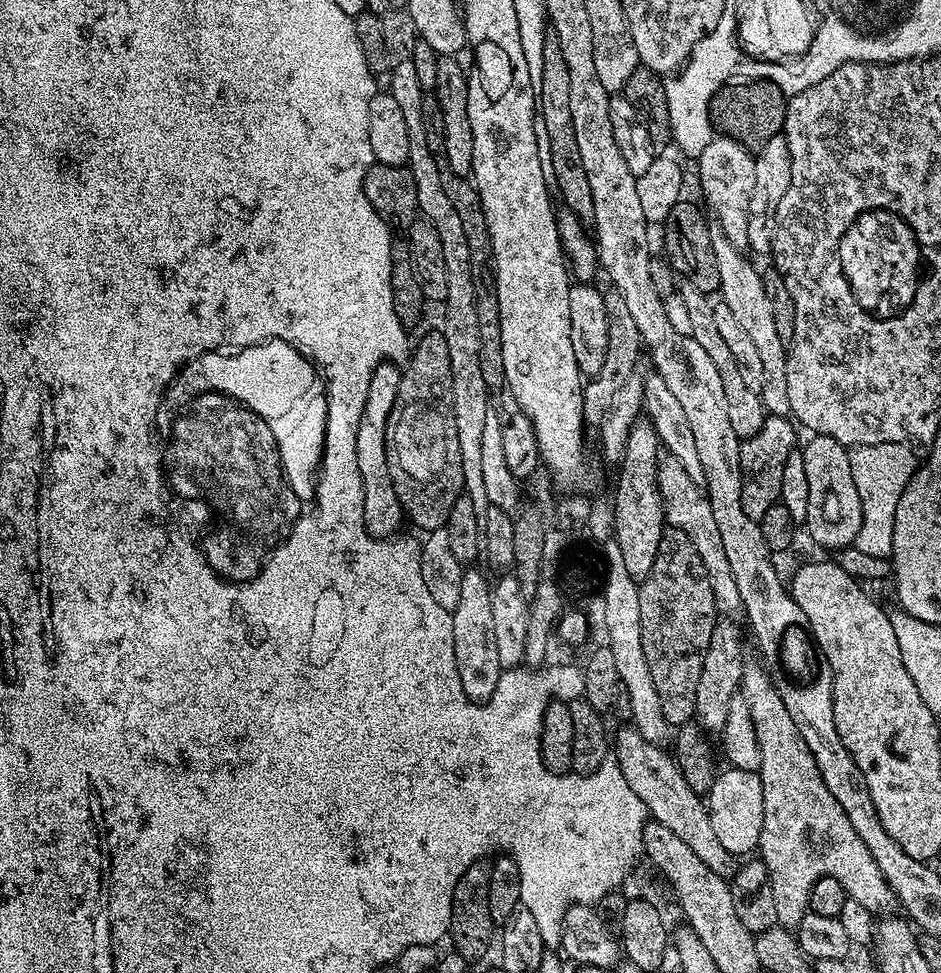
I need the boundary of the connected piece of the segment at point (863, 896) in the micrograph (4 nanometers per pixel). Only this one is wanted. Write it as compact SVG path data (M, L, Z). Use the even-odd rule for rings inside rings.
M745 663L744 677L740 679L742 699L748 706L748 713L756 731L756 741L760 747L760 785L762 786L762 834L758 845L759 859L763 860L770 874L770 882L774 890L774 914L779 927L789 930L799 929L805 912L808 911L810 890L818 878L833 876L842 882L851 899L862 902L874 914L888 914L898 901L892 888L884 881L882 870L878 870L878 862L866 850L866 842L858 838L858 830L850 824L846 810L838 804L838 798L830 794L826 782L822 782L822 774L814 762L814 754L810 754L810 746L806 746L806 738L794 726L794 718L790 718L790 710L782 706L782 698L778 694L772 677L763 663Z

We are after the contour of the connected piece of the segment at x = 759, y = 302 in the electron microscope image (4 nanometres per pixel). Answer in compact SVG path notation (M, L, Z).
M710 227L710 242L714 246L714 258L718 258L718 274L720 275L719 295L726 306L734 314L738 326L746 330L746 338L754 342L758 350L758 358L762 362L762 386L760 400L764 404L765 413L773 416L788 416L790 413L790 397L786 395L786 362L788 354L782 338L778 338L778 330L774 327L774 315L766 298L764 276L756 273L756 268L743 255L741 249L735 248L722 234L718 227Z

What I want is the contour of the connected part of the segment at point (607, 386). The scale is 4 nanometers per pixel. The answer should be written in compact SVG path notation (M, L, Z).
M608 290L604 292L604 301L606 302L606 314L608 315L609 335L608 344L606 345L606 359L602 370L598 370L596 376L591 377L584 384L584 423L589 429L599 430L602 422L606 419L606 414L609 413L609 408L613 407L614 394L618 392L621 387L634 380L637 375L636 363L640 360L640 352L642 356L642 349L644 348L644 340L638 334L638 325L634 322L634 318L630 318L630 310L626 308L626 301L622 298L622 294L615 290Z

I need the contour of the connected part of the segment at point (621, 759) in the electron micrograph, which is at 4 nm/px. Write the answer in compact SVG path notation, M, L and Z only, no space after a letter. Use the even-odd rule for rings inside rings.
M627 726L614 736L614 759L616 765L626 774L626 782L630 782L630 790L642 798L644 807L648 809L651 819L657 824L666 826L666 830L678 834L714 874L730 878L738 867L737 857L732 856L718 842L714 835L714 826L708 817L708 805L702 799L701 793L690 790L686 778L682 778L680 767L675 759L663 751L661 745L652 744L646 738L642 738L640 731L635 726Z

